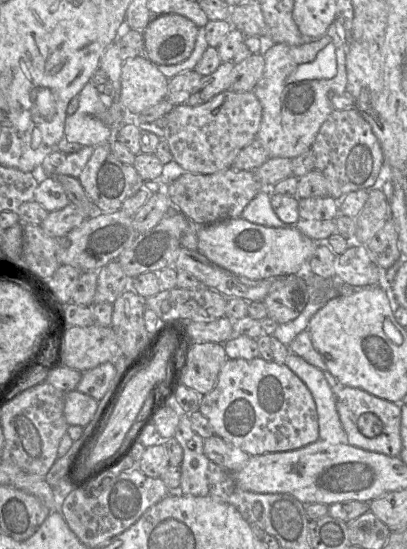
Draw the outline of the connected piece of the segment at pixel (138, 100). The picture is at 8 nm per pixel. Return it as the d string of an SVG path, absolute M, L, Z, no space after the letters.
M141 55L126 59L122 66L119 103L128 116L138 116L167 98L168 83L169 79Z

